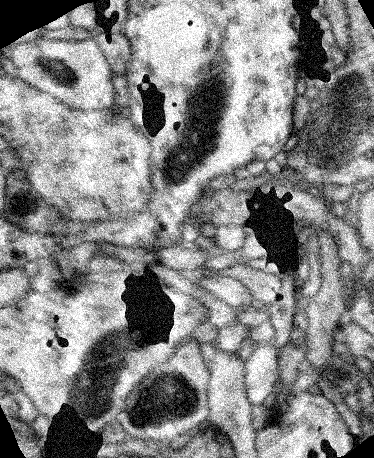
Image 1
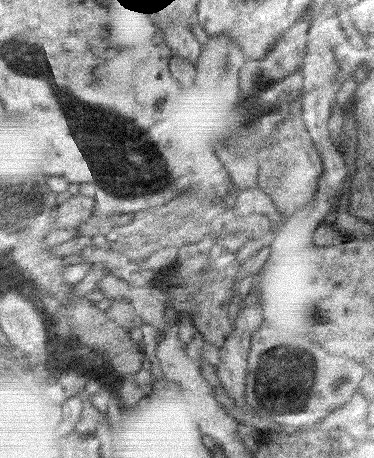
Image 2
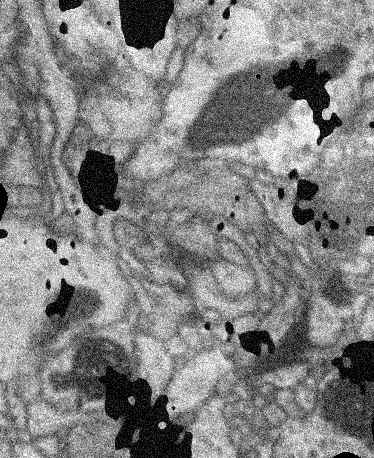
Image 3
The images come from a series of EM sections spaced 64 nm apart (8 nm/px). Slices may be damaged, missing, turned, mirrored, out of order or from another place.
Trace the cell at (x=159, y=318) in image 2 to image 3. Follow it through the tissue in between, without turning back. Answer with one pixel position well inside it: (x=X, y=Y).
(x=239, y=280)

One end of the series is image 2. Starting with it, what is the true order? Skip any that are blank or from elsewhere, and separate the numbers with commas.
2, 3, 1

